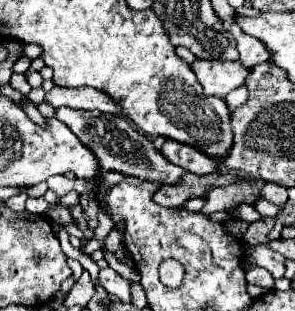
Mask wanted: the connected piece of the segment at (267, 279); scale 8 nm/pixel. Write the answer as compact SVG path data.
M252 265L252 267L248 269L248 273L246 273L246 281L248 281L248 283L254 283L254 285L260 285L260 287L266 289L266 291L270 291L270 289L274 287L274 279L272 279L272 275L270 275L266 269L256 267L256 265Z

